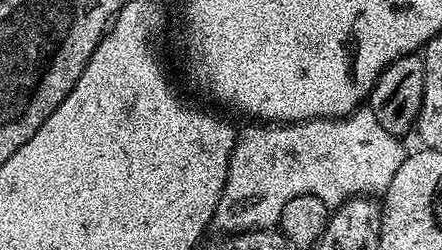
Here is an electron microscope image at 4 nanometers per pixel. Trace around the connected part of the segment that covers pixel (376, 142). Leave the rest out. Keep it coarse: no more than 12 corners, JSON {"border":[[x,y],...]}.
{"border":[[373,109],[252,122],[213,227],[271,229],[294,196],[384,194],[407,147]]}

